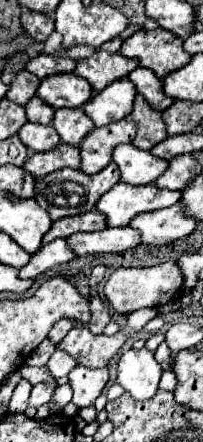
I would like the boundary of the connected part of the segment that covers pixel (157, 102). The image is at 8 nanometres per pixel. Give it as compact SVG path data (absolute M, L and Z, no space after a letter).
M137 67L135 71L129 73L129 79L135 83L137 93L141 93L147 99L147 103L151 103L151 107L165 111L167 107L173 105L173 99L167 97L163 91L163 81L151 69Z

